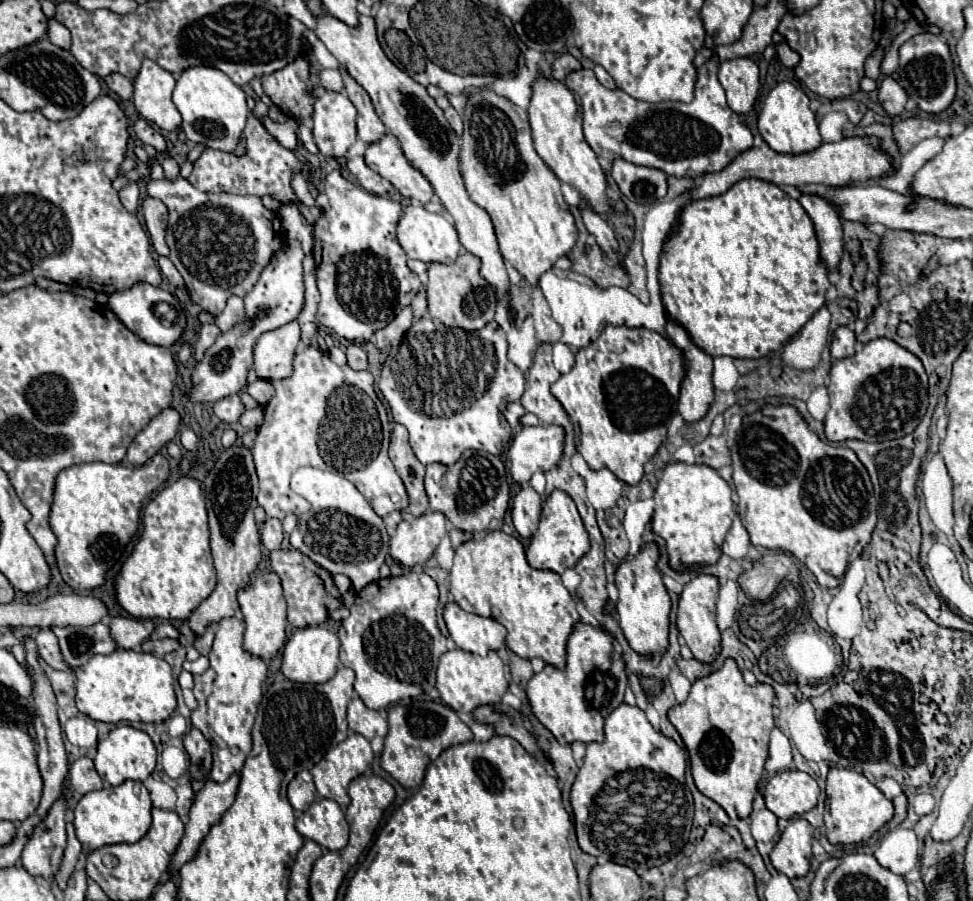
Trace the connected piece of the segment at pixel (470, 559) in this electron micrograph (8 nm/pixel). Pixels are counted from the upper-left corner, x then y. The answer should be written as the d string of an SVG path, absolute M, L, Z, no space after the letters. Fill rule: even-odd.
M495 530L481 540L467 540L455 550L455 564L449 574L449 592L453 600L465 610L479 616L491 616L507 628L507 646L521 658L541 656L547 664L555 664L555 668L565 668L565 646L575 622L581 616L575 610L575 596L561 584L559 574L551 570L535 570L527 564L525 550L515 536L505 534L503 530Z

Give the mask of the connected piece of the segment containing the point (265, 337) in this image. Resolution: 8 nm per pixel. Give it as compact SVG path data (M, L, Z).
M297 320L261 334L253 348L253 368L257 376L273 382L291 376L291 364L299 338L301 330Z

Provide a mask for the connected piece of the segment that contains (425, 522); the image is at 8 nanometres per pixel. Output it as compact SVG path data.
M427 510L423 516L415 516L413 522L401 520L389 544L391 558L405 568L425 564L445 534L447 518L441 512Z

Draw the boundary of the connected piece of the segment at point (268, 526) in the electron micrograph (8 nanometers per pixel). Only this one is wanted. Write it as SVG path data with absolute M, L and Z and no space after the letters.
M267 518L263 528L261 528L261 540L263 546L271 552L271 550L279 550L281 548L281 540L283 540L283 528L281 528L281 520L277 518Z

